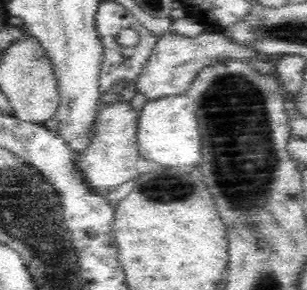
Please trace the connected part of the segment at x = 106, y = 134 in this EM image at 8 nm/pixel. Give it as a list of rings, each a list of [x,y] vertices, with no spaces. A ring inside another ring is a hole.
[[[113,96],[111,103],[100,107],[95,115],[87,145],[81,151],[72,152],[73,168],[94,195],[106,197],[110,190],[138,176],[137,116],[138,111],[132,108],[130,101]]]

